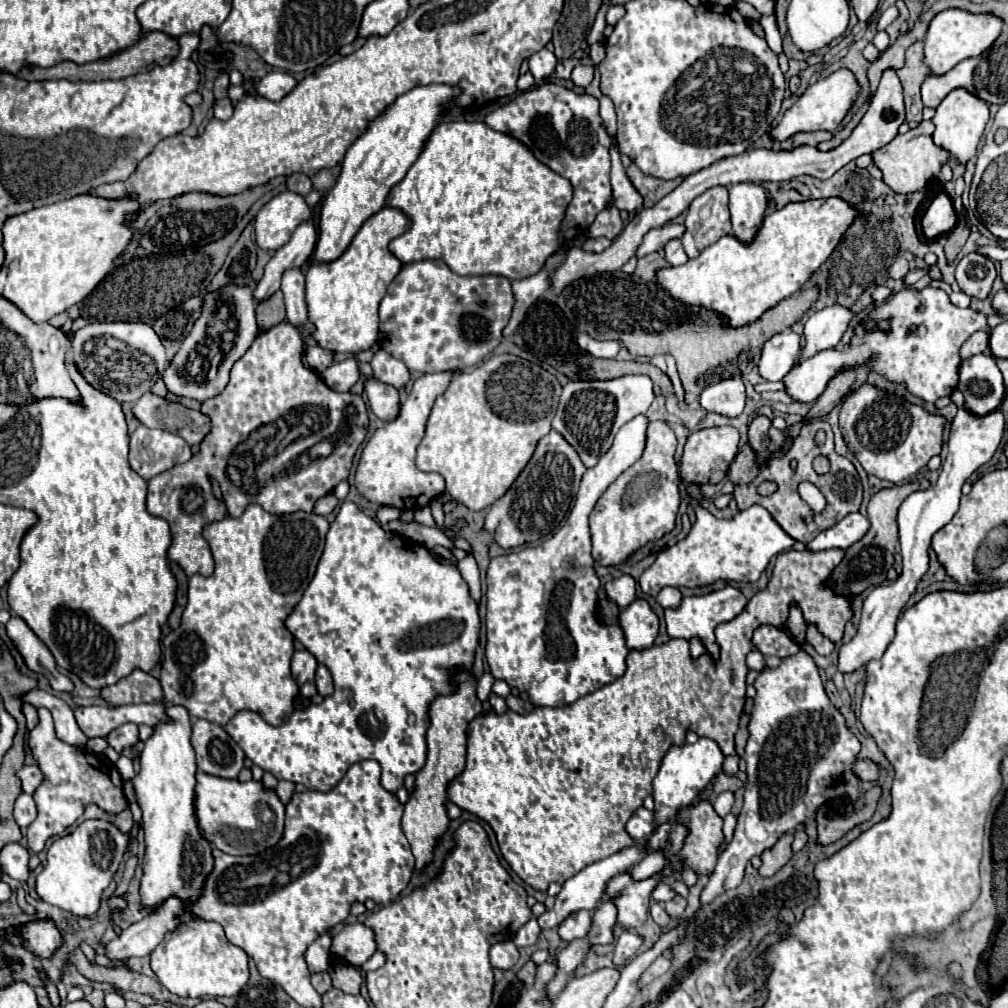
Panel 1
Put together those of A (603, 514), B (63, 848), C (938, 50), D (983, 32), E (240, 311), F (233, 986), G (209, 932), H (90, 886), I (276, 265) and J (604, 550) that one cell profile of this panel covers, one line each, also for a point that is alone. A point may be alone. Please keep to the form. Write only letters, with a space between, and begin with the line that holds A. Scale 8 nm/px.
A J
B H
C D
E
F G
I

